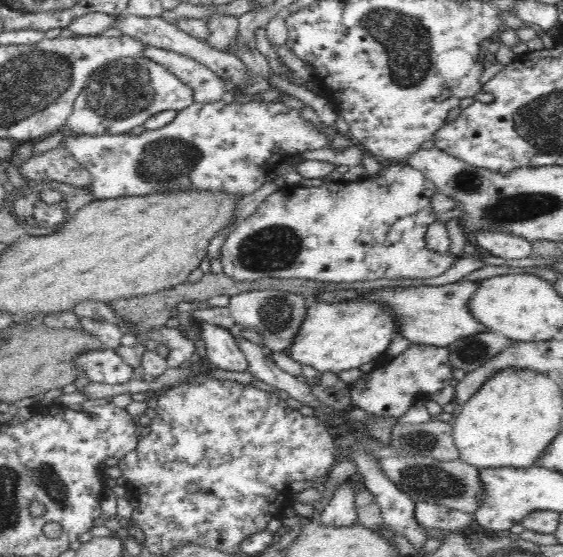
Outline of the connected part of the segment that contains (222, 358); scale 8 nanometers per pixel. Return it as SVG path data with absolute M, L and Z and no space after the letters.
M204 321L200 338L204 341L210 364L232 372L248 371L248 359L228 329Z

